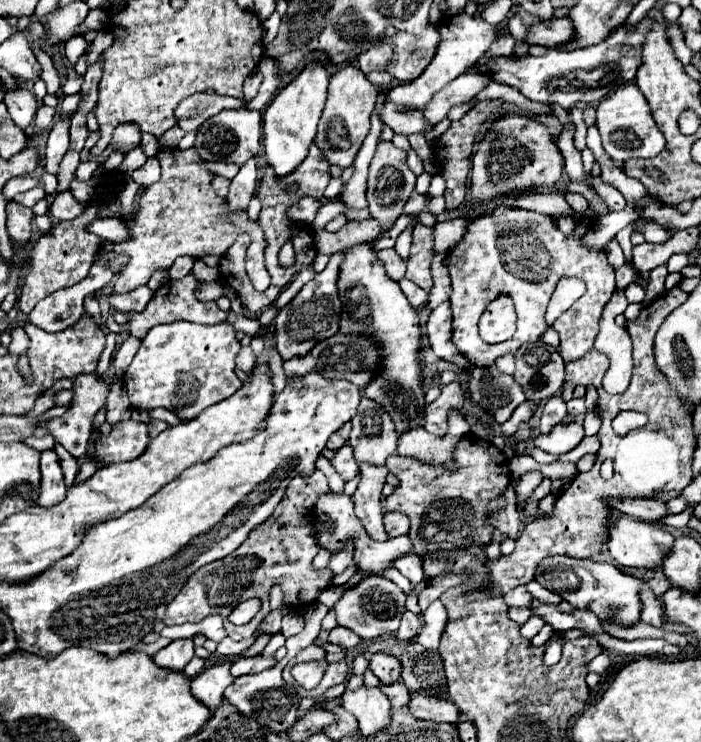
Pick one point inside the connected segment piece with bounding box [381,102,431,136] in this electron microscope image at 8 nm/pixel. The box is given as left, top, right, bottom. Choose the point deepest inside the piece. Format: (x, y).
(405, 124)

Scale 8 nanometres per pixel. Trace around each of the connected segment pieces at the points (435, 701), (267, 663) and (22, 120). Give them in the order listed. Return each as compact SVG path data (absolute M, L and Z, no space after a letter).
M411 694L409 712L419 718L419 720L431 720L431 722L449 722L455 724L459 720L457 706L449 700L439 700L439 698L429 698L421 694Z
M237 658L231 664L231 676L243 676L243 674L257 674L261 670L267 670L275 664L275 658Z
M19 88L13 94L5 94L7 110L15 122L15 126L19 126L21 130L25 130L37 112L37 100L31 92L25 88Z

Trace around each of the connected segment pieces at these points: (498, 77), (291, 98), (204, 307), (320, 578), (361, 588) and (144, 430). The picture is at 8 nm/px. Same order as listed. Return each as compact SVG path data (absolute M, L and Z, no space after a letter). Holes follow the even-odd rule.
M643 18L635 30L627 30L627 28L619 28L615 30L615 34L611 34L607 40L587 46L587 48L577 48L577 50L549 50L545 56L535 58L535 56L527 56L527 58L511 58L511 56L481 56L481 60L475 64L475 68L485 70L487 66L493 68L493 80L501 82L501 84L509 84L517 90L521 90L527 98L535 100L535 102L557 102L561 104L565 110L569 110L575 102L597 102L601 98L605 98L607 94L611 94L613 90L619 88L619 80L621 86L631 82L641 66L643 60L643 40L649 34L649 30L653 28L655 20L653 18ZM595 68L603 68L605 76L599 82L593 82L591 86L585 84L585 80L581 80L581 74L585 72L593 72Z
M311 62L273 98L273 102L263 112L263 146L267 162L279 176L293 172L293 168L297 168L297 164L301 164L301 160L307 156L325 106L327 84L329 74L325 66L321 62Z
M192 271L185 278L169 280L165 284L165 296L163 296L163 292L157 292L149 300L149 304L145 306L145 312L129 312L127 314L129 316L129 322L127 322L129 334L133 334L135 338L145 338L149 328L163 324L163 322L177 322L177 320L189 320L189 322L201 322L203 320L203 324L219 324L219 322L225 321L228 312L220 310L215 301L201 302L201 300L197 300L195 288L199 284L201 282L195 278Z
M313 470L313 474L297 474L289 480L287 484L287 490L285 490L285 496L283 500L277 504L273 516L269 516L263 524L259 524L257 528L253 528L249 532L249 538L235 550L231 552L229 556L213 562L213 564L207 564L205 568L199 568L187 582L185 586L181 588L181 592L175 596L175 600L169 604L167 612L165 612L165 624L167 626L173 626L173 624L185 624L185 622L201 622L203 618L209 616L209 612L213 614L221 614L227 618L227 614L233 610L233 606L237 602L243 602L243 600L249 600L249 598L259 598L261 600L261 610L257 612L257 616L247 624L247 626L235 626L231 624L229 620L225 620L225 630L229 634L241 634L243 638L249 638L253 636L253 632L257 630L257 626L261 624L261 620L265 618L265 614L269 612L269 600L267 600L267 592L273 584L279 584L283 588L283 594L285 594L285 604L289 608L305 608L309 604L313 604L317 600L317 596L321 594L321 590L325 590L329 584L331 584L331 572L325 568L325 570L313 570L311 566L311 560L315 558L315 554L319 552L317 548L317 542L313 540L313 528L309 528L309 520L305 516L309 516L309 512L313 510L313 500L317 500L319 494L325 494L329 492L329 486L327 486L327 478L323 472L319 470Z
M369 576L359 584L347 588L343 596L333 604L333 610L337 614L337 624L353 630L363 640L387 638L399 628L401 614L405 612L405 598L405 592L391 580L383 576Z
M121 422L115 424L111 434L99 436L95 440L95 456L107 464L135 460L141 456L149 444L149 428L143 422Z

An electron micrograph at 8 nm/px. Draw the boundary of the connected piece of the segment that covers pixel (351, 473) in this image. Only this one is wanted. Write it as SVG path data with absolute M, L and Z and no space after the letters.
M349 444L341 446L335 456L331 458L331 466L341 474L341 478L347 482L359 474L359 466L353 460L353 448Z

